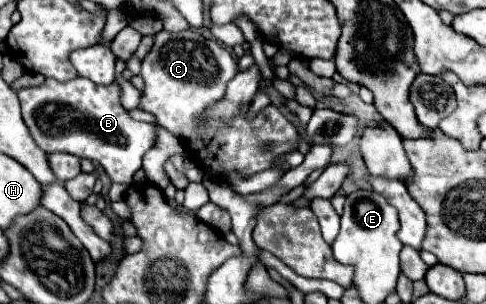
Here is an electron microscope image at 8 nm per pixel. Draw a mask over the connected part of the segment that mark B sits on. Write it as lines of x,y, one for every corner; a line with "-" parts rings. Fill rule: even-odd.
74,77
64,83
46,79
42,85
18,89
22,119
42,151
64,151
76,157
98,161
114,183
132,183
134,171
142,167
144,153
156,147
158,137
156,125
134,121
130,117
130,113
120,103
120,95
120,85
112,83
108,87
102,87
86,77
-
66,107
78,115
56,115
68,113

